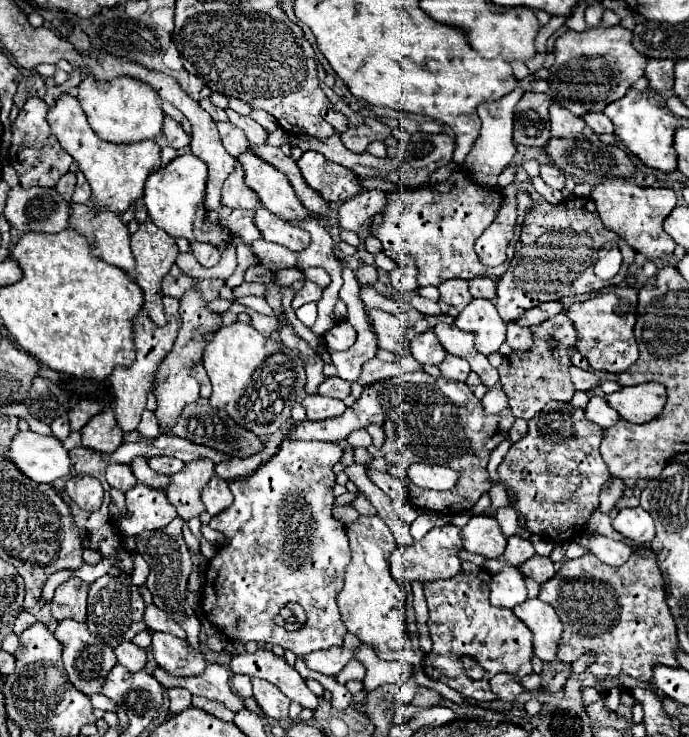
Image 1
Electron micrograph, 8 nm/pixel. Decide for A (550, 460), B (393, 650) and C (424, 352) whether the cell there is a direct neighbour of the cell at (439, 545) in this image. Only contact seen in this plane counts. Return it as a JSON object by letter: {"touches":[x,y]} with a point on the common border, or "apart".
{"A":"apart","B":{"touches":[390,567]},"C":"apart"}

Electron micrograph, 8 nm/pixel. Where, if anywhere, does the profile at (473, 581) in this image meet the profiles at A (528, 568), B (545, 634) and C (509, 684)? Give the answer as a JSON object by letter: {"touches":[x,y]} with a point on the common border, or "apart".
{"A":"apart","B":{"touches":[527,627]},"C":{"touches":[499,674]}}

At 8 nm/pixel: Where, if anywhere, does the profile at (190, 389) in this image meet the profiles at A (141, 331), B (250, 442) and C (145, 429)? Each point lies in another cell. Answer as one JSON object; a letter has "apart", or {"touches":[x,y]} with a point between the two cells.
{"A":{"touches":[172,347]},"B":{"touches":[181,414]},"C":{"touches":[157,422]}}

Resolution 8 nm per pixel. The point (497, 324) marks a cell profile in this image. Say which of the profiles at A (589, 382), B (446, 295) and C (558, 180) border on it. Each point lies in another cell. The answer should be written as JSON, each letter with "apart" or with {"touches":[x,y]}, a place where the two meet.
{"A":"apart","B":{"touches":[466,305]},"C":"apart"}

